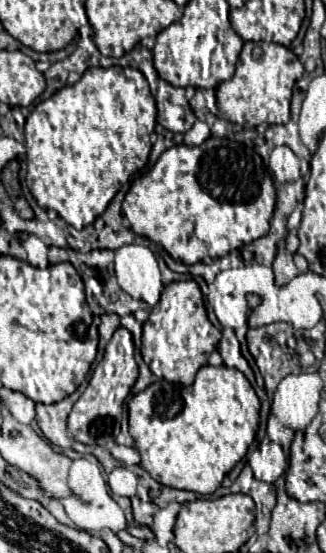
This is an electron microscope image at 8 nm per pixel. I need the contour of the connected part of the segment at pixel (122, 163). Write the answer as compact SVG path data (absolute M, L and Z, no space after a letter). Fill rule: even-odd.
M91 67L75 85L63 87L53 97L41 101L25 121L27 147L27 179L31 179L31 195L39 207L53 209L75 229L91 225L115 197L115 193L145 167L151 151L151 135L155 129L157 107L149 91L149 83L141 71L133 67Z

